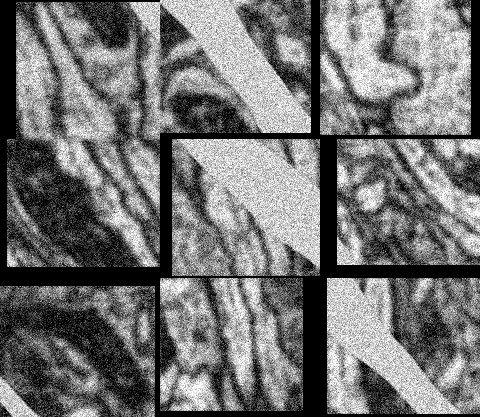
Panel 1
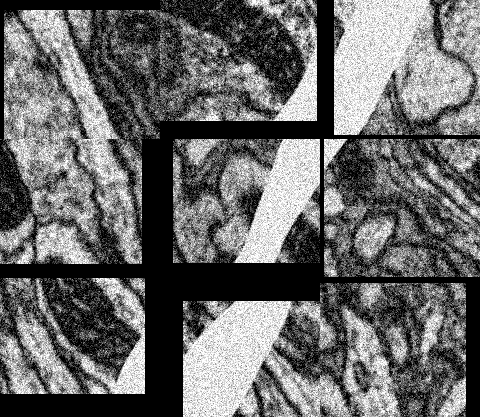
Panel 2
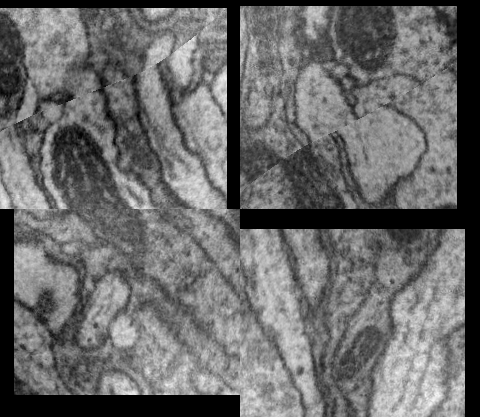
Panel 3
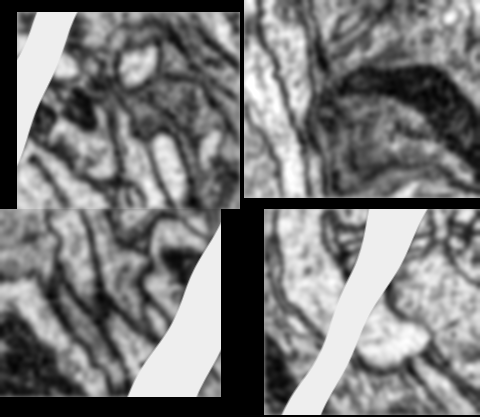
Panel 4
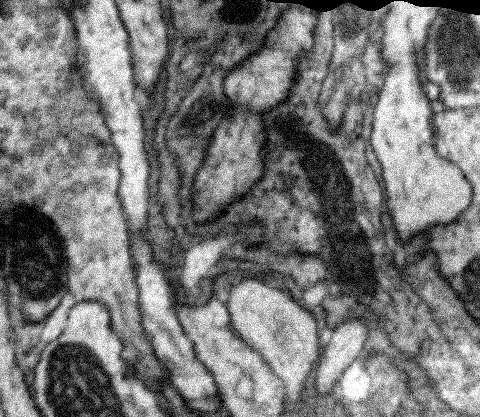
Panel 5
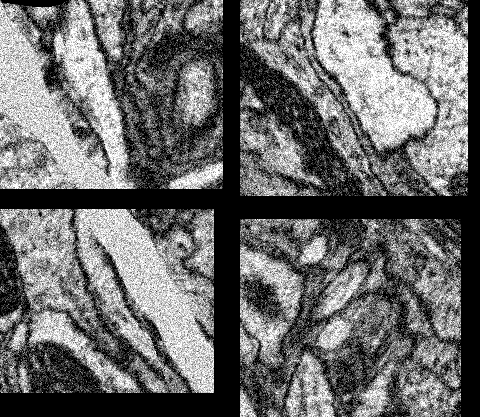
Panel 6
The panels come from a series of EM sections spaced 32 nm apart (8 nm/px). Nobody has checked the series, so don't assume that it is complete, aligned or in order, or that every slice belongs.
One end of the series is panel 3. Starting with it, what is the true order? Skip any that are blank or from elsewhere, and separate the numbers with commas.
3, 5, 6, 2, 4, 1

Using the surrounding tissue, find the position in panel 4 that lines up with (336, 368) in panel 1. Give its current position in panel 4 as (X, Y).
(172, 176)

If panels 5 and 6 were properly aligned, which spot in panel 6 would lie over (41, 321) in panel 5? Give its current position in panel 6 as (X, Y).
(9, 329)

